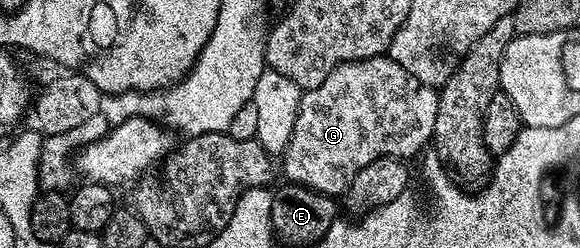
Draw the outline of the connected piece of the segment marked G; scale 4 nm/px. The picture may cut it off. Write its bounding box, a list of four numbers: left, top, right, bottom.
[283,55,438,196]

